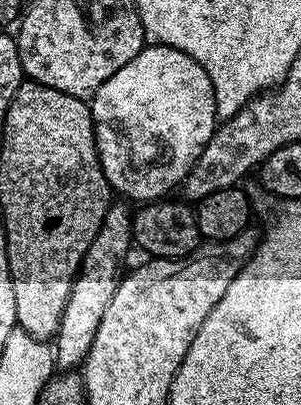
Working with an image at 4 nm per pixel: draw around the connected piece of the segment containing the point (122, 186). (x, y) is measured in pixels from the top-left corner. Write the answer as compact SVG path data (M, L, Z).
M144 45L143 51L137 56L133 56L133 60L129 60L129 64L125 64L125 68L117 68L117 72L113 72L113 76L109 76L109 80L105 80L105 84L101 84L101 88L95 90L95 97L90 99L89 105L91 108L91 119L95 122L95 147L99 149L99 159L103 165L107 182L111 186L112 191L119 193L120 190L121 193L128 194L128 196L123 195L128 199L159 200L166 195L163 194L166 190L171 190L174 186L176 189L193 168L196 160L199 159L199 154L205 148L207 141L211 139L211 135L214 134L217 125L215 89L205 72L205 68L201 68L201 64L197 64L197 60L193 60L193 56L168 46Z

